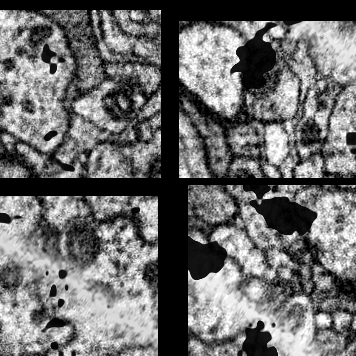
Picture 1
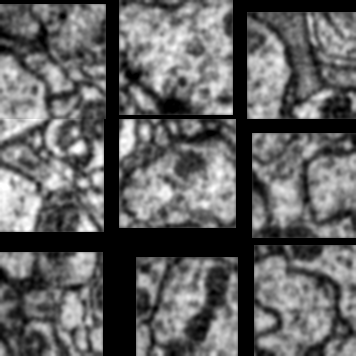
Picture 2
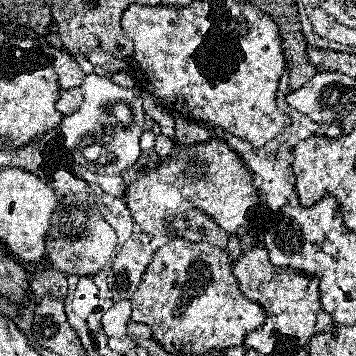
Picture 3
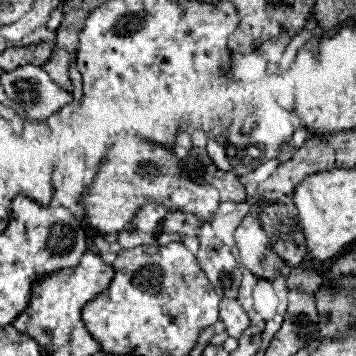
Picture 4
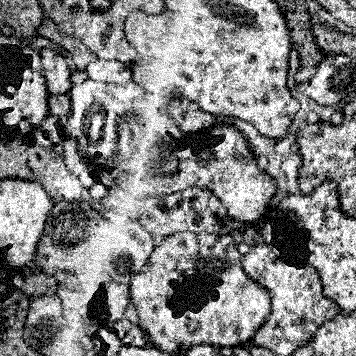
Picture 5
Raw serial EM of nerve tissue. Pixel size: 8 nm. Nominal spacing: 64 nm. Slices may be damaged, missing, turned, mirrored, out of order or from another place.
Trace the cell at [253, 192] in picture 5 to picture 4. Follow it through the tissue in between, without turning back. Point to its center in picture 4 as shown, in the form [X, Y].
[134, 174]

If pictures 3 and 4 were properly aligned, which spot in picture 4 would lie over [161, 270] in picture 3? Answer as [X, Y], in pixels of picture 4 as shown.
[187, 272]

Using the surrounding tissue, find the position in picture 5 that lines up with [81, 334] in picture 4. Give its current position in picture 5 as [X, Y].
[269, 321]

